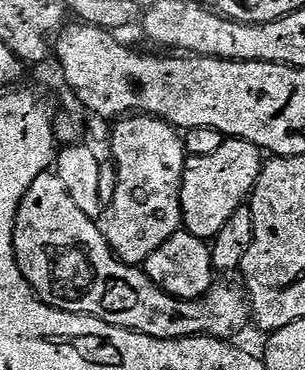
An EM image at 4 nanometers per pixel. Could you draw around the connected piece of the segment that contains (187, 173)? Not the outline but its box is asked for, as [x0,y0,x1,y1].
[182,139,264,242]

